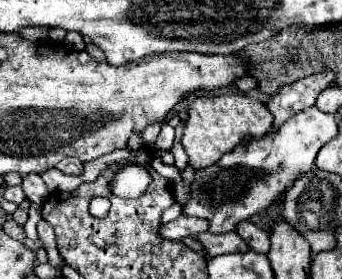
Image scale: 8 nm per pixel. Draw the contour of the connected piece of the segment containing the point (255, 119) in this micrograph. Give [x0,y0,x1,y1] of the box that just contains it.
[182,93,272,169]

